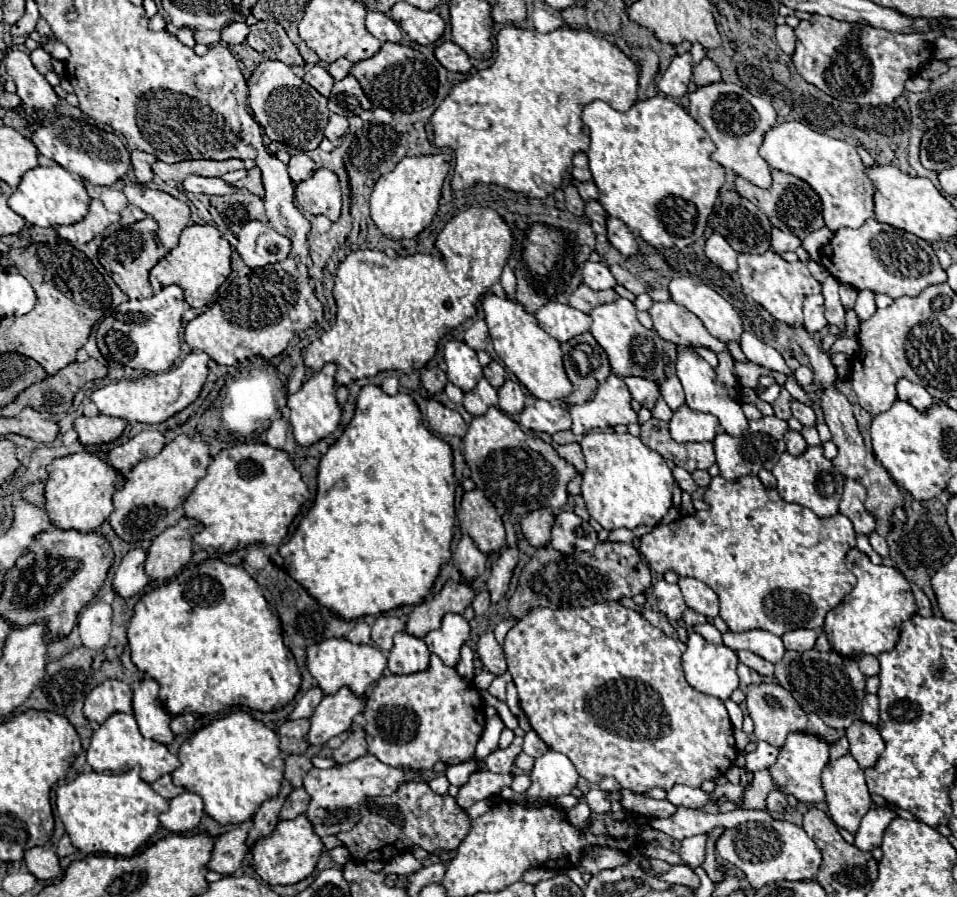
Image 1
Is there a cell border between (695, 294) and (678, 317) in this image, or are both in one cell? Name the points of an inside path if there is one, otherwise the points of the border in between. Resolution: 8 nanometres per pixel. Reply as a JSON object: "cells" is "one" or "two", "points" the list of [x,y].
{"cells":"two","points":[[670,299],[675,304],[687,308],[695,316],[698,316],[709,331],[709,334],[727,345]]}

